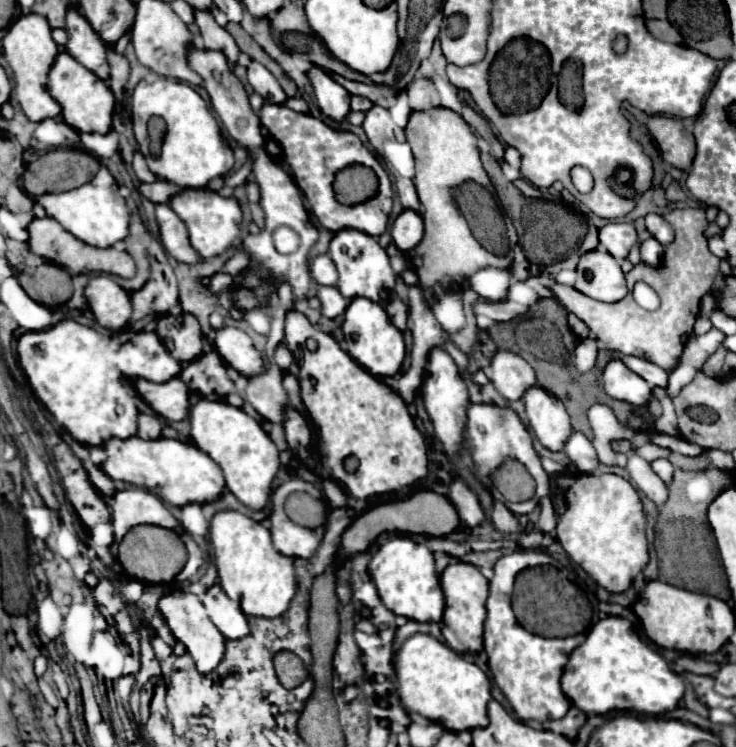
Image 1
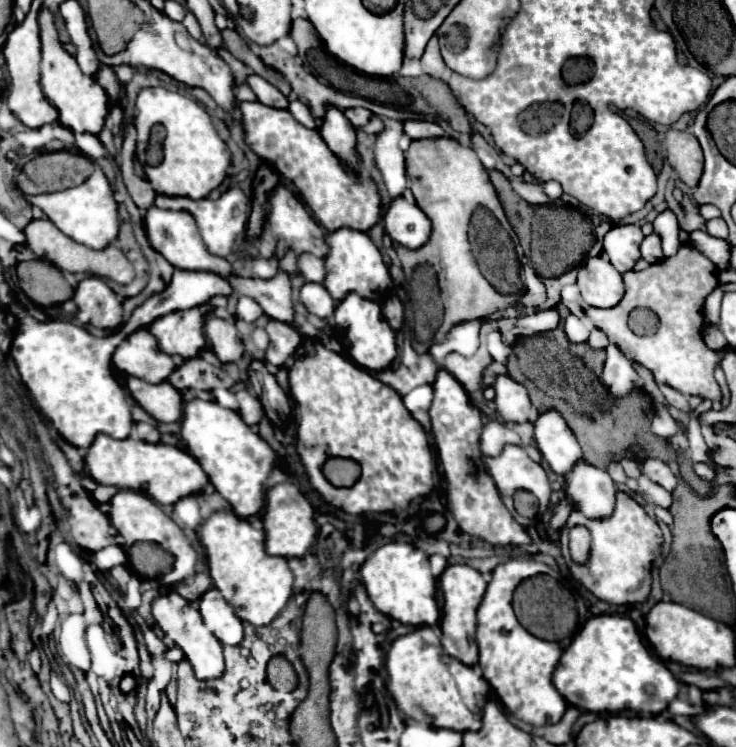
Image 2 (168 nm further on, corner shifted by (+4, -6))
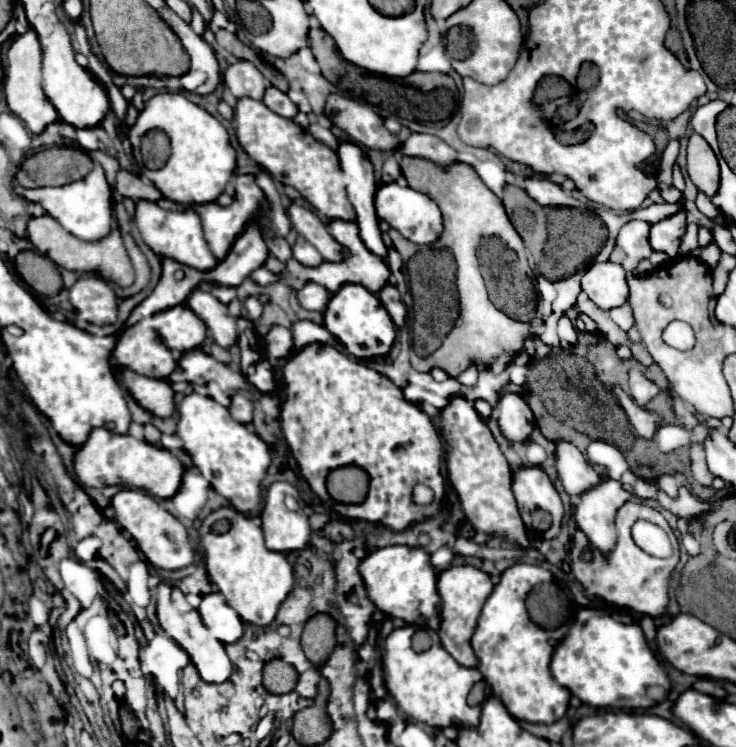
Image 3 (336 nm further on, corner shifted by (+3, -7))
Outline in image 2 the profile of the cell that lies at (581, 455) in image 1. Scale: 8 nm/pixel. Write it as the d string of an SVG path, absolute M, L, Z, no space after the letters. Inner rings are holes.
M579 461L567 475L567 497L587 519L607 519L615 509L617 485L607 471Z

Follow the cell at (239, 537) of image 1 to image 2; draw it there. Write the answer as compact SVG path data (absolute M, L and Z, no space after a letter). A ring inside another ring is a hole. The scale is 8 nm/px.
M227 511L213 513L199 527L199 540L207 551L214 587L223 593L237 617L249 621L251 625L271 623L285 607L293 591L293 573L287 565L287 559L267 555L263 539L265 535L261 529L255 529L245 519L239 519L235 513Z

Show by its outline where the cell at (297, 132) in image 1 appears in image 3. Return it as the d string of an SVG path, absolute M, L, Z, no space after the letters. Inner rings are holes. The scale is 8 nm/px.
M240 98L236 106L236 136L250 158L266 168L274 180L294 186L322 216L330 220L356 220L356 212L344 188L336 152L318 142L308 130L294 124L294 120L278 116L258 100Z

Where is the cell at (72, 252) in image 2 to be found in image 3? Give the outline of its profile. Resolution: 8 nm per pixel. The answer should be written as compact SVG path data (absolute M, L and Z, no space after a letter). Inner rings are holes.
M44 214L44 216L32 218L28 222L28 240L44 256L54 260L60 268L66 268L66 270L72 270L72 272L80 272L80 274L92 272L98 278L104 278L104 280L114 282L118 286L128 286L134 280L134 268L132 268L132 262L130 262L130 258L126 254L126 248L122 244L122 238L120 238L118 230L112 230L100 242L84 242L84 240L78 240L76 236L72 236L70 232L66 232L64 228L60 228L60 224L52 216Z

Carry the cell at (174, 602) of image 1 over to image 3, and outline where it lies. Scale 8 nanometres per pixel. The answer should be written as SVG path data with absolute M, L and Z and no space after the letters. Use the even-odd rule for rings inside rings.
M162 582L158 586L156 614L158 614L158 622L160 622L162 630L170 638L174 638L188 652L188 656L190 656L192 664L198 668L198 674L200 674L202 680L214 682L214 684L220 684L220 682L228 680L228 676L232 674L232 662L228 660L228 656L224 652L224 644L210 634L210 630L202 624L202 618L200 618L198 610L194 610L186 602L186 596L176 586L170 586L166 582Z

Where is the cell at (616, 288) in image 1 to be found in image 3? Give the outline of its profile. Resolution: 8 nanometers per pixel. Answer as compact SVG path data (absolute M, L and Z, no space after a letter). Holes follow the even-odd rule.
M594 262L582 276L582 290L602 310L622 306L628 300L626 272L620 264Z

